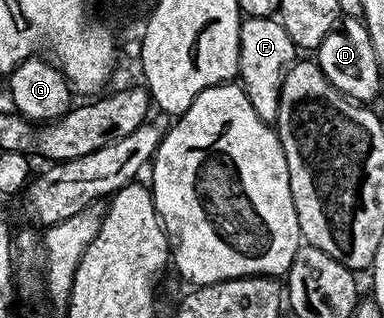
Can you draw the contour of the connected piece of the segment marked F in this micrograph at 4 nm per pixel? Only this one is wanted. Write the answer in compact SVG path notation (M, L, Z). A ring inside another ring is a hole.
M245 17L241 22L239 35L239 59L239 84L251 107L255 107L255 115L259 115L259 119L264 121L276 122L281 106L281 90L285 83L285 70L295 60L295 46L291 35L287 35L280 20L273 17Z

